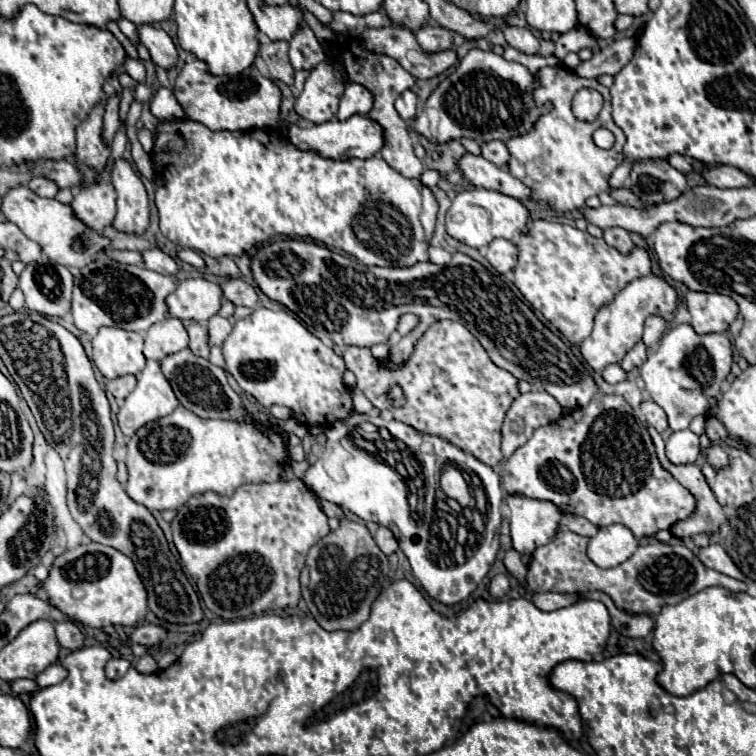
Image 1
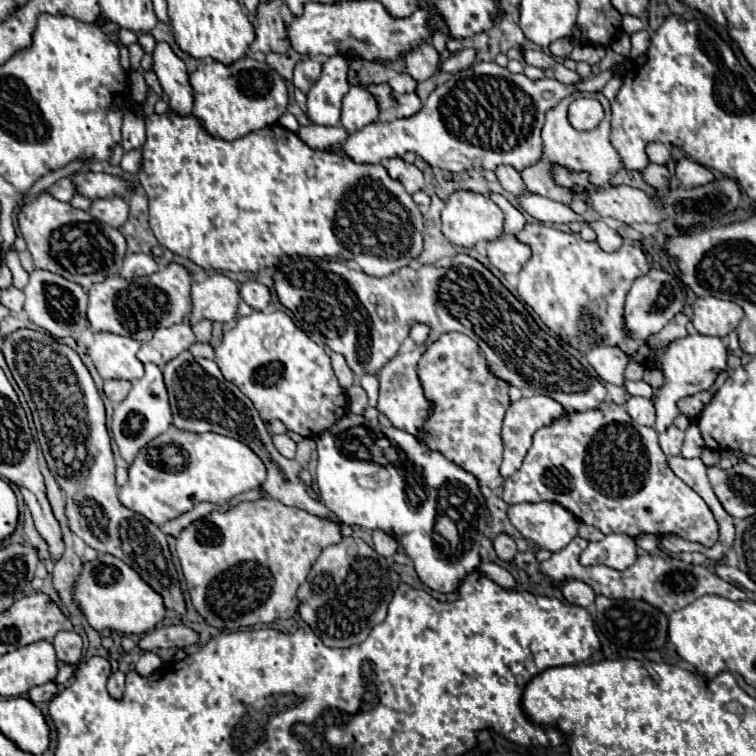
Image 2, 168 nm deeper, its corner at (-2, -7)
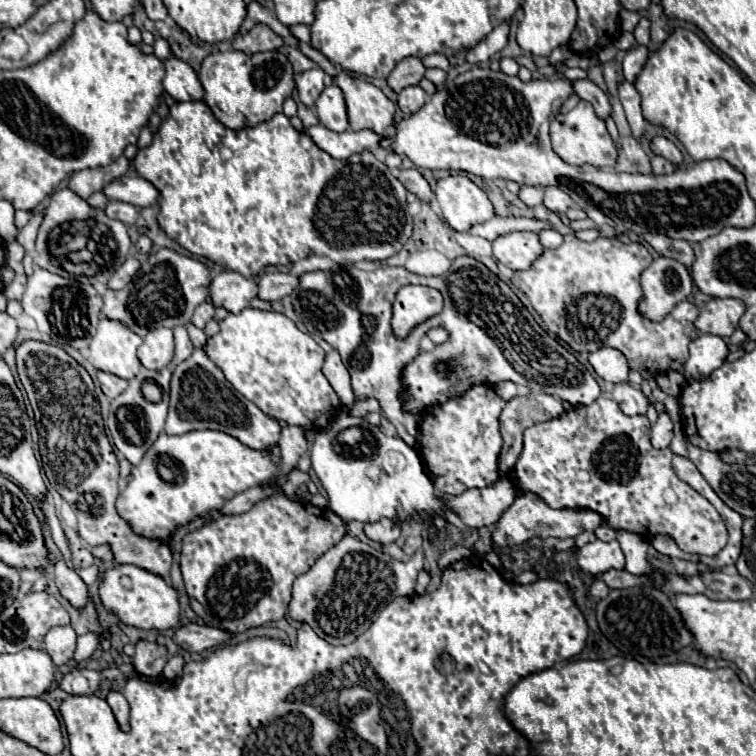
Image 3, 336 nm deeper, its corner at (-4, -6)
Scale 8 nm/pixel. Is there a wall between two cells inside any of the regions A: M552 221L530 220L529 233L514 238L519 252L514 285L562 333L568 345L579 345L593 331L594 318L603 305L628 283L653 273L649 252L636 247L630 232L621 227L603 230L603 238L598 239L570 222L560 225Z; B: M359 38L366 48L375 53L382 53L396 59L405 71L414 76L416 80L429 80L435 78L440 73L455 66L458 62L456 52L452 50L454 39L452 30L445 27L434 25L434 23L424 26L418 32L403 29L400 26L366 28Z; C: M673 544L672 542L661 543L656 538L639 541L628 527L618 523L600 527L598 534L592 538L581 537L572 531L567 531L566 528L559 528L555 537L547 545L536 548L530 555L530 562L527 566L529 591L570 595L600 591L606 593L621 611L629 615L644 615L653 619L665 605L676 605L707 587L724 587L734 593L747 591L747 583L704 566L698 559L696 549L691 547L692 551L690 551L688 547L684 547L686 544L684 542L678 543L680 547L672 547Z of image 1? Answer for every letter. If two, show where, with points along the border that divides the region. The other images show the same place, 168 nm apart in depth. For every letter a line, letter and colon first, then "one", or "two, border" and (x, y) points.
A: two, border (603, 237), (611, 246), (623, 254), (627, 254), (635, 247)
B: two, border (415, 32), (414, 34), (419, 45), (427, 52), (444, 49), (451, 50)
C: two, border (589, 538), (586, 554), (600, 567), (613, 567), (622, 562), (634, 552), (641, 541)

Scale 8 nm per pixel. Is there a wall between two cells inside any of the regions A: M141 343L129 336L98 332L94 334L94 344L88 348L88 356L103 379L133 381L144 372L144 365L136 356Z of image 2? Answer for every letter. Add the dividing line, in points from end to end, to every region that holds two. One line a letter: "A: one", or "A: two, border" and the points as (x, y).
A: one

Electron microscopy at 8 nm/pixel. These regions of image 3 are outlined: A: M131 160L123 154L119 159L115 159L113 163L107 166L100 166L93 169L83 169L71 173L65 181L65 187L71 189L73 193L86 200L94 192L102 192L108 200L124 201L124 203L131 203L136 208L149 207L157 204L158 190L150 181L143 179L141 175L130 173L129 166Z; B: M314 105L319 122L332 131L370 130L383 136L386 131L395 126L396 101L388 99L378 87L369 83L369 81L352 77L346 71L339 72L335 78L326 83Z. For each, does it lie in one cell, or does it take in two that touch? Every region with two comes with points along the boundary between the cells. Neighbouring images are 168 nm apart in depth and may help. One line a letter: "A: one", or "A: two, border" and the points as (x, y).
A: two, border (129, 173), (114, 178), (102, 191)
B: two, border (331, 81), (343, 94), (347, 121), (351, 129)

